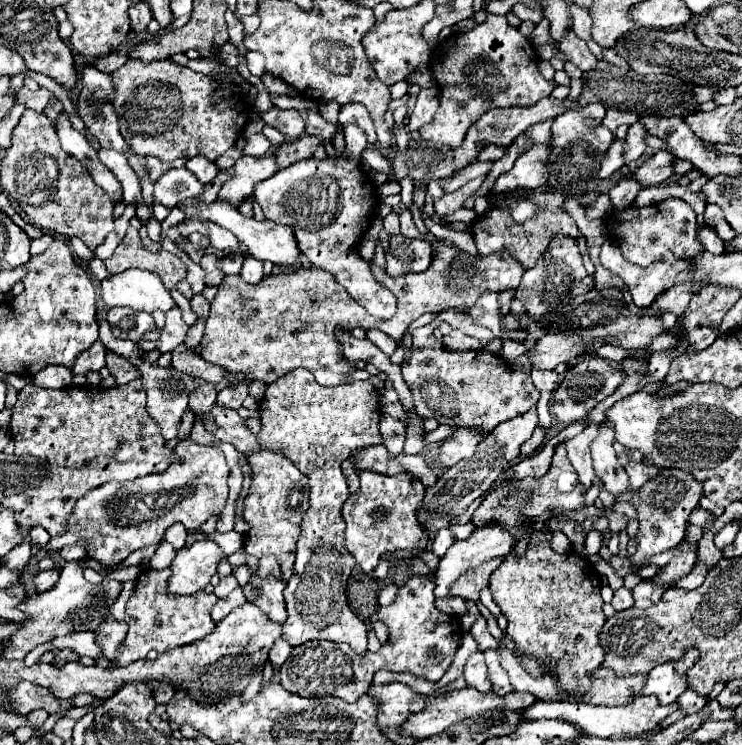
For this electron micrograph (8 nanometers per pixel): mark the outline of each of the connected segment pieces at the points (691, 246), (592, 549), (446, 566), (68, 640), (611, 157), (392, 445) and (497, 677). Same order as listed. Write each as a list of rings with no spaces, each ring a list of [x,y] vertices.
[[[674,197],[646,207],[638,207],[632,203],[622,211],[612,209],[606,217],[606,231],[610,239],[618,241],[624,259],[640,267],[658,261],[658,257],[662,257],[668,251],[676,257],[694,257],[696,253],[704,251],[704,245],[698,241],[696,213],[688,203]]]
[[[592,529],[590,533],[588,533],[588,537],[586,537],[586,551],[588,551],[588,557],[592,557],[592,555],[596,555],[598,551],[600,551],[600,543],[602,543],[602,535],[600,535],[600,531],[596,531],[596,529]]]
[[[488,523],[488,525],[482,525],[482,527],[474,529],[468,539],[456,541],[456,543],[448,549],[448,553],[442,557],[442,561],[440,561],[440,565],[438,565],[438,571],[432,575],[432,577],[434,577],[434,583],[436,583],[434,595],[436,595],[436,597],[448,597],[448,595],[450,595],[450,593],[448,593],[450,585],[452,585],[466,569],[478,567],[480,563],[484,563],[486,559],[492,559],[492,557],[500,557],[500,555],[504,557],[504,555],[508,555],[508,553],[514,549],[514,545],[516,545],[516,537],[510,535],[504,527],[500,527],[500,525],[496,525],[496,523]]]
[[[86,631],[86,633],[72,633],[66,637],[54,637],[52,647],[48,651],[56,651],[56,649],[70,649],[78,655],[86,655],[96,659],[100,655],[100,647],[96,645],[96,633],[94,631]]]
[[[614,139],[614,143],[610,145],[610,149],[606,151],[606,155],[602,159],[602,167],[598,171],[598,179],[610,177],[614,171],[618,171],[624,165],[624,161],[622,161],[622,149],[624,149],[624,143],[620,139]]]
[[[382,415],[380,421],[380,435],[382,435],[382,445],[388,449],[388,457],[394,459],[402,453],[404,439],[406,439],[406,423],[400,419],[394,419],[390,415]]]
[[[494,649],[490,651],[484,651],[484,657],[486,657],[486,665],[488,665],[488,671],[490,671],[490,679],[494,683],[494,693],[498,695],[508,695],[514,691],[514,687],[510,685],[510,679],[508,679],[508,673],[502,669],[500,661],[498,661],[498,653]]]

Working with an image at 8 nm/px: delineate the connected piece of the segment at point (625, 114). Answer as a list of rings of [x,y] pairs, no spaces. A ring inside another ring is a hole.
[[[608,109],[608,111],[606,111],[606,117],[604,117],[602,123],[604,123],[612,133],[616,133],[616,127],[618,127],[618,125],[622,125],[622,123],[632,125],[632,123],[636,123],[636,121],[638,121],[638,117],[636,117],[634,113],[630,113],[630,111]]]

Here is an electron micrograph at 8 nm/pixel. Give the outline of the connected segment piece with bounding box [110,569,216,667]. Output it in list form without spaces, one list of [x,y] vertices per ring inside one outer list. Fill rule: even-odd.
[[[144,569],[138,575],[136,589],[126,603],[126,623],[130,629],[122,643],[124,647],[118,649],[116,659],[110,661],[114,667],[124,667],[140,657],[146,657],[150,649],[162,653],[170,647],[194,643],[214,631],[216,623],[210,617],[210,609],[216,603],[216,595],[206,591],[196,591],[192,595],[170,595],[166,589],[168,577],[170,577],[170,569],[164,571]]]

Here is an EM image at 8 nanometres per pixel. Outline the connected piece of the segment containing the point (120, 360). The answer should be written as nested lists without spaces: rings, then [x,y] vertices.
[[[110,353],[110,357],[108,357],[108,369],[116,377],[118,383],[130,383],[136,377],[140,377],[140,371],[134,369],[134,365],[130,361],[126,361],[124,357],[118,357],[114,353]]]

